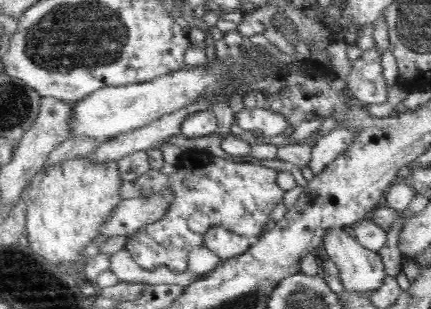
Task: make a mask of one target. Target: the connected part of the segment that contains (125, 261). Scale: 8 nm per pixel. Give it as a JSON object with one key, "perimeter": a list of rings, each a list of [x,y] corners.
{"perimeter":[[[126,248],[115,252],[111,256],[110,270],[122,283],[146,285],[177,285],[188,287],[192,282],[204,278],[198,274],[193,274],[188,269],[185,272],[172,272],[168,267],[157,270],[146,270],[142,268]]]}

